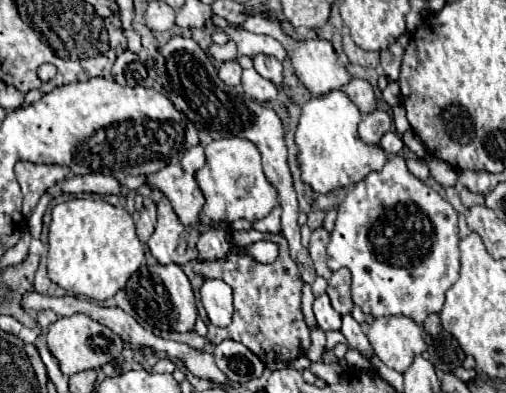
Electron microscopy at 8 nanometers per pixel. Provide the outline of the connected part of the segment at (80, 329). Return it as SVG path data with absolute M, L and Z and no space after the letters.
M71 315L57 319L49 331L47 331L47 347L57 357L59 367L65 375L75 375L79 371L87 369L99 369L101 365L113 361L113 339L115 343L121 343L117 337L111 337L111 329L85 317L85 315Z

